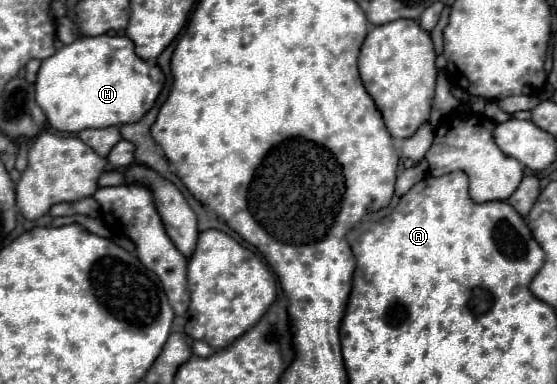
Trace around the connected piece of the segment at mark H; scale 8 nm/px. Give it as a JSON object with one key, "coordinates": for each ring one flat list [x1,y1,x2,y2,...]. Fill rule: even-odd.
{"coordinates":[[85,36,41,62,35,100,55,130,77,134,85,128,123,126,143,118,155,104,165,76,159,66,135,56,127,36]]}

